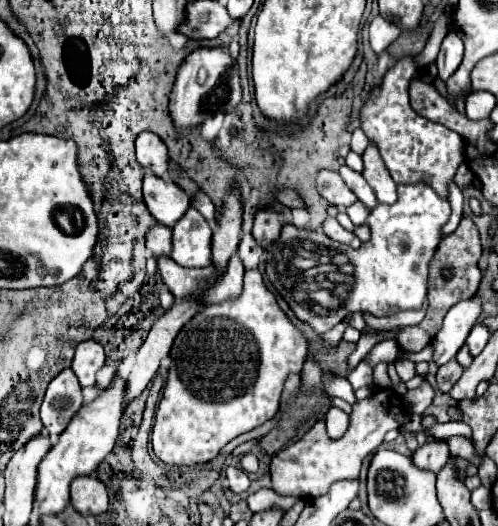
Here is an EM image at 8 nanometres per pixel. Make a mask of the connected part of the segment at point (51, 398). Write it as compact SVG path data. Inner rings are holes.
M72 369L60 371L58 377L50 381L40 409L42 423L52 439L56 439L66 429L66 425L76 415L80 405L82 391L78 385L78 377L74 377Z

